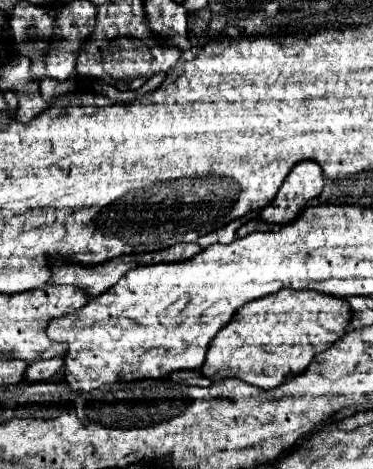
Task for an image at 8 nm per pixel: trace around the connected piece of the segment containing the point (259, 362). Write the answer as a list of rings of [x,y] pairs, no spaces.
[[[279,291],[267,295],[267,299],[255,299],[255,303],[245,303],[235,319],[219,331],[209,345],[201,374],[213,383],[223,379],[239,379],[259,389],[275,389],[281,383],[297,377],[311,363],[315,353],[331,347],[347,329],[349,323],[349,305],[345,299],[335,299],[331,295],[315,295],[315,291]]]

